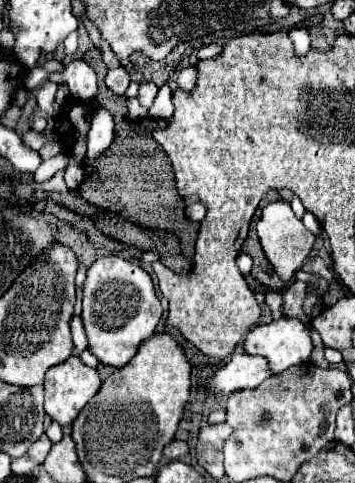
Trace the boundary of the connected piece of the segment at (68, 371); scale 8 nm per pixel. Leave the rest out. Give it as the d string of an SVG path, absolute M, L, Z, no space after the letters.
M71 356L61 366L53 366L47 370L47 376L45 376L45 412L61 426L71 424L77 418L77 414L83 410L83 406L99 392L99 388L101 388L101 378L99 378L97 368L89 368L77 356Z

